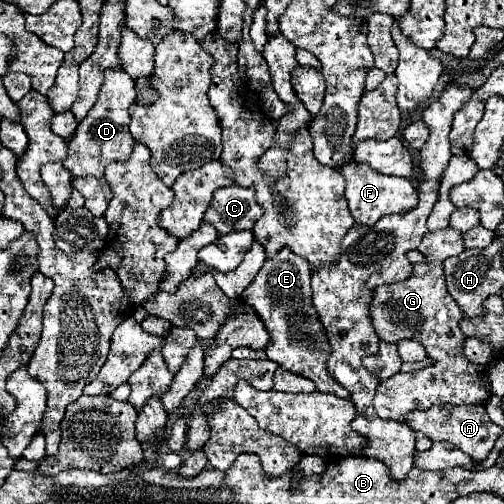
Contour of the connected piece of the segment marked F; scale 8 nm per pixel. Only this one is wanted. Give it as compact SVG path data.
M350 161L348 165L344 165L340 169L340 173L346 179L346 199L348 199L348 207L350 207L350 213L356 223L374 225L384 215L408 211L414 205L418 205L418 193L408 179L382 175L382 173L370 169L370 165L362 165L358 161Z

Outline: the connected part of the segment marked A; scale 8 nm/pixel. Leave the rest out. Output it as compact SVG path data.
M434 405L426 411L408 413L404 421L414 431L422 431L430 441L448 441L476 461L484 461L488 457L496 439L502 433L502 429L490 421L484 405Z

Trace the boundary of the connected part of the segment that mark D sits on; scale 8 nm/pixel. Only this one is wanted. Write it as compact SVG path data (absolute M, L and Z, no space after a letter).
M106 69L104 83L98 95L96 105L90 109L86 119L78 125L74 139L68 145L68 155L64 167L74 177L104 177L104 169L108 163L126 161L134 147L134 137L128 131L130 115L128 107L136 101L136 89L132 77L126 77L122 69Z

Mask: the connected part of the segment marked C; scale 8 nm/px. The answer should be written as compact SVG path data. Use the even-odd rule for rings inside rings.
M230 185L214 193L214 199L204 215L204 221L214 225L220 235L252 229L262 217L262 207L258 207L254 189Z

